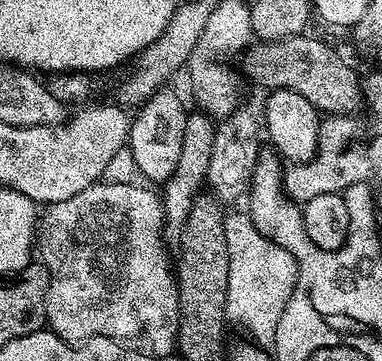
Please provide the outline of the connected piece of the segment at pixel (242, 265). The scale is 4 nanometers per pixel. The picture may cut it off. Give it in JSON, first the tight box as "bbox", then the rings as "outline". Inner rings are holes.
{"bbox":[224,213,299,344],"outline":[[[229,213],[224,219],[226,250],[229,253],[227,281],[227,319],[242,324],[257,343],[268,344],[276,339],[278,322],[297,283],[299,263],[291,252],[274,244],[256,230],[249,213]]]}

